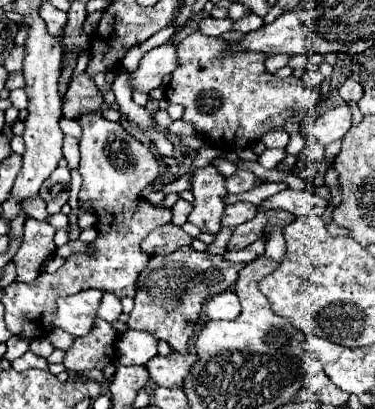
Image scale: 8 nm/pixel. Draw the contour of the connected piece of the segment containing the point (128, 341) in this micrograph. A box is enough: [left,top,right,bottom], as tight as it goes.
[116,331,156,365]

